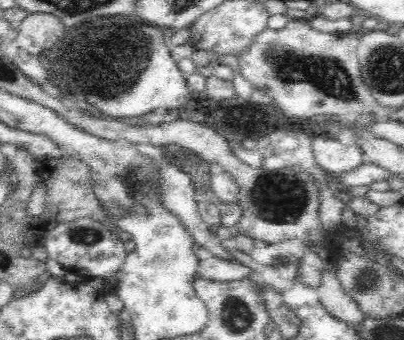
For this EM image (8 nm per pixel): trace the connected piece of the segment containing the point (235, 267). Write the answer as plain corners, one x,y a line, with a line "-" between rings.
208,258
198,261
199,277
215,281
239,281
251,279
254,271
235,259

